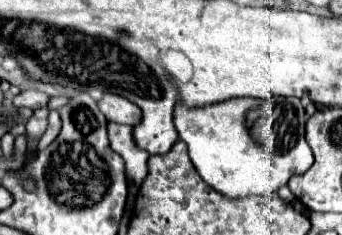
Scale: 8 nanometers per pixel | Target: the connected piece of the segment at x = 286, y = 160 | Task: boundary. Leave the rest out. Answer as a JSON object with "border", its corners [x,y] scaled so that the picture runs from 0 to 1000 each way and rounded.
{"border":[[[678,417],[596,460],[544,460],[520,443],[509,468],[509,528],[526,587],[550,613],[561,698],[591,749],[591,766],[678,851],[719,834],[789,834],[813,817],[813,800],[836,791],[854,749],[889,740],[912,706],[912,638],[889,587],[895,485],[871,417],[813,426],[807,511],[801,443],[760,417]]]}

